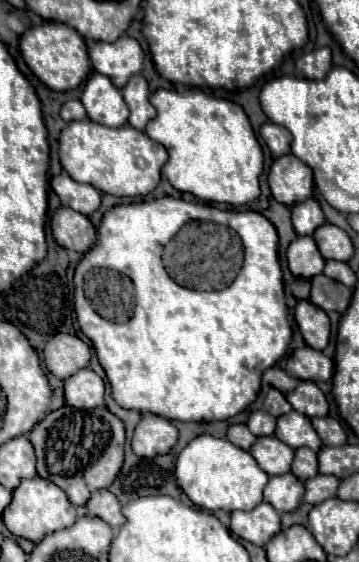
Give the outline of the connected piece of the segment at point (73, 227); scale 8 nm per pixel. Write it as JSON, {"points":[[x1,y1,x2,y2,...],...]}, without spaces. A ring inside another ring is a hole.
{"points":[[60,206,50,220,52,234,56,242,68,250,88,252,96,240,96,228,88,220,88,216,80,216,80,212,72,212,72,208]]}

